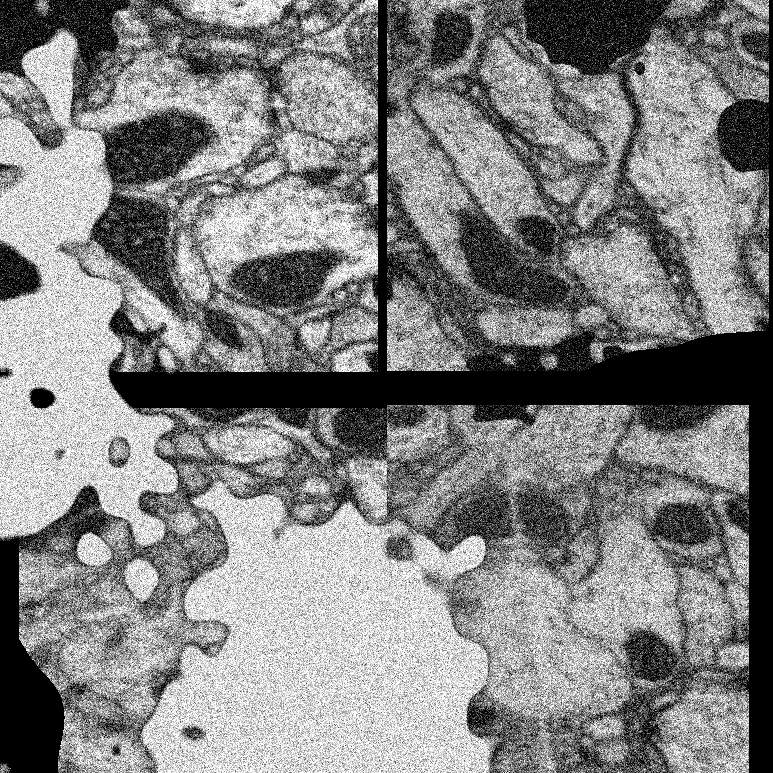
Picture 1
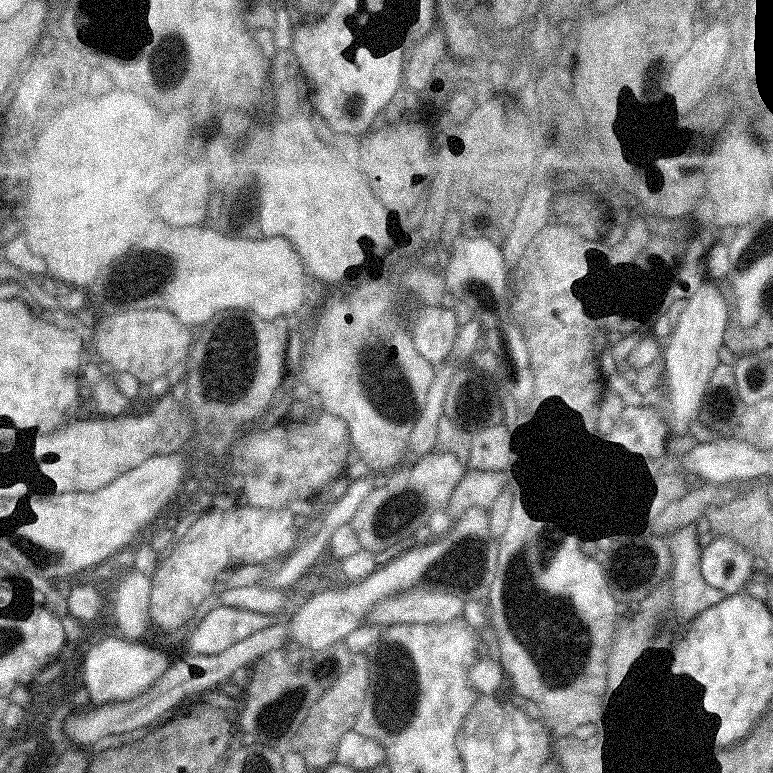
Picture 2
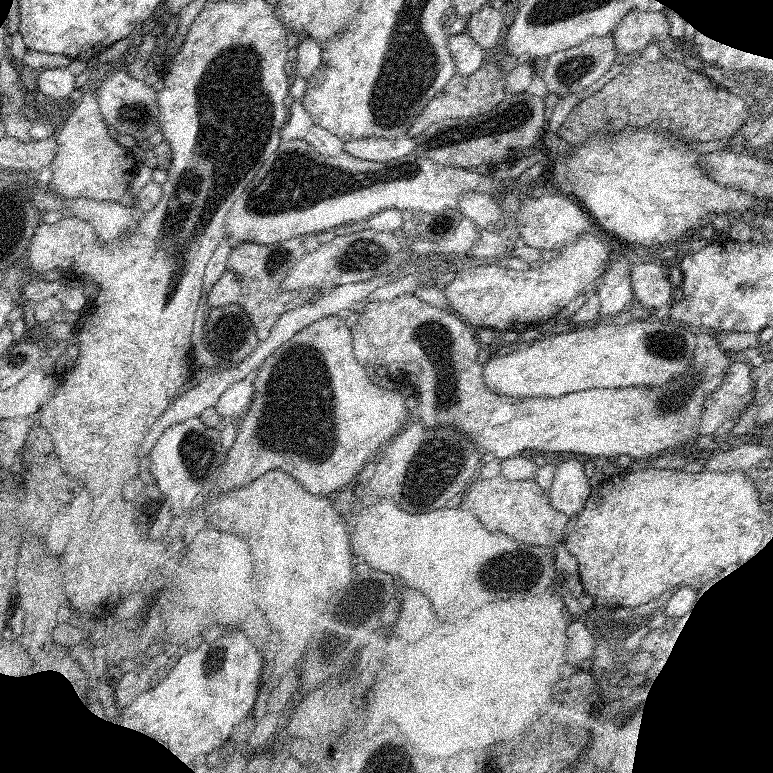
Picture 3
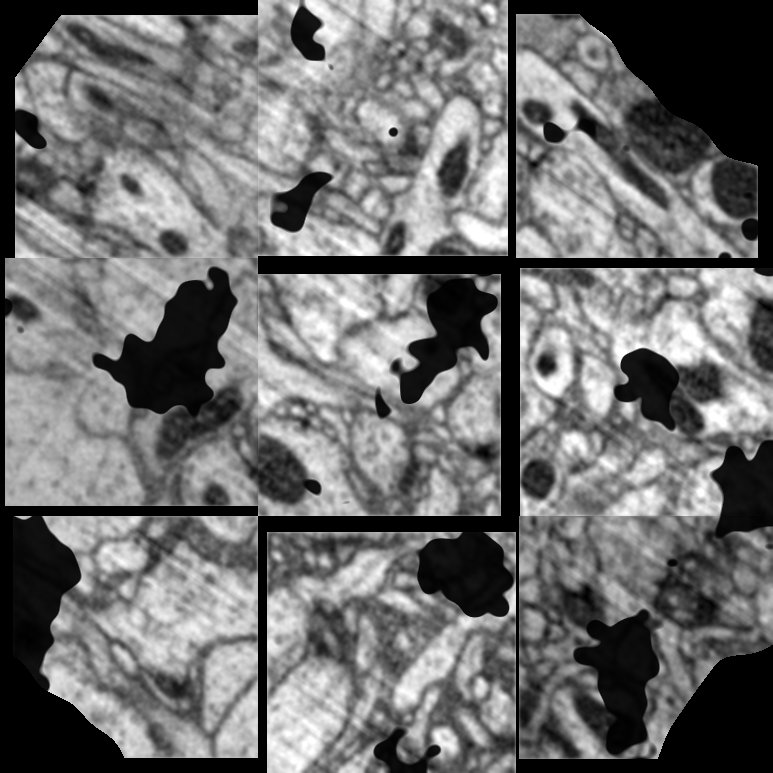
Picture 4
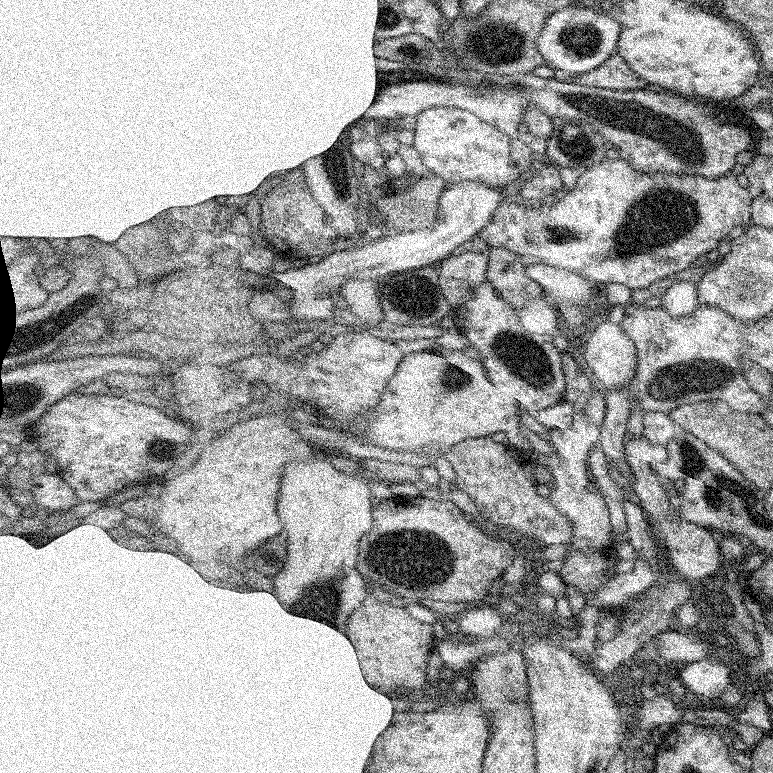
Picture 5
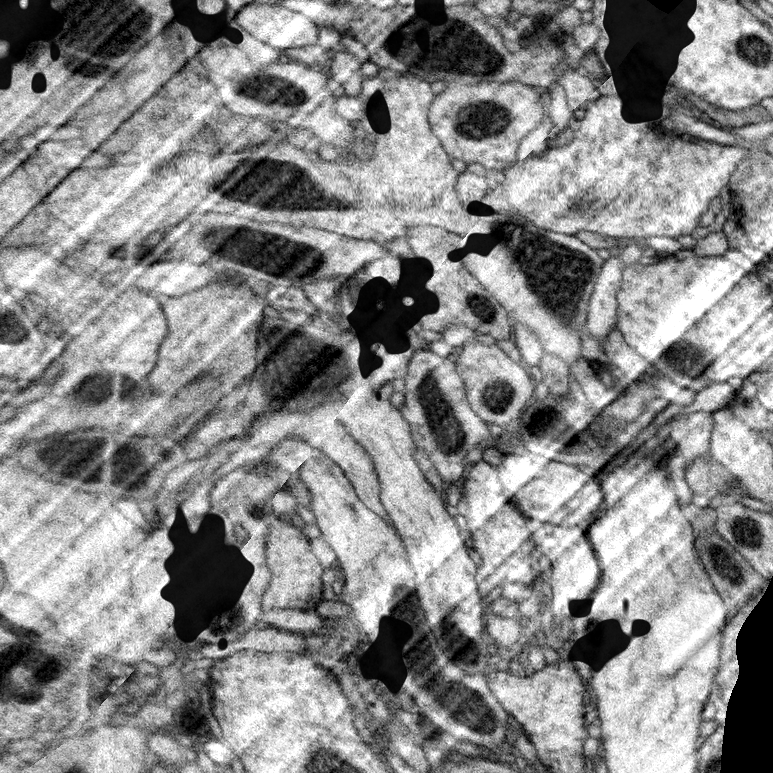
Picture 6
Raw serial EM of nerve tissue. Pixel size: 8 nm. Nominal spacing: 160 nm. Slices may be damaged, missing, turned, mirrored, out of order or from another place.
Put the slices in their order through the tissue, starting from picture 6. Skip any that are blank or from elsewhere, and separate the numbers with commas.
6, 1, 3, 2, 5, 4

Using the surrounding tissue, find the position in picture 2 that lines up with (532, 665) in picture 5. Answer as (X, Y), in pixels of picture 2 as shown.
(120, 487)

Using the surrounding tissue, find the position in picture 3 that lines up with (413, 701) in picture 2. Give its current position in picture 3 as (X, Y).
(392, 75)

